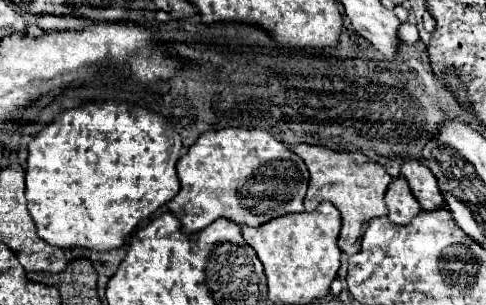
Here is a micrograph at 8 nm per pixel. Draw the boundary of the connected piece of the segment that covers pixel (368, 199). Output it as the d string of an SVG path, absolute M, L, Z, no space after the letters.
M297 144L293 152L305 162L311 178L309 178L309 190L305 196L305 210L313 212L321 202L329 200L343 218L341 228L341 240L339 248L345 254L355 254L361 250L361 238L369 224L369 220L387 216L385 208L385 192L391 184L391 176L377 164L371 162L367 156L357 152L333 152L323 146L309 146L309 144Z

